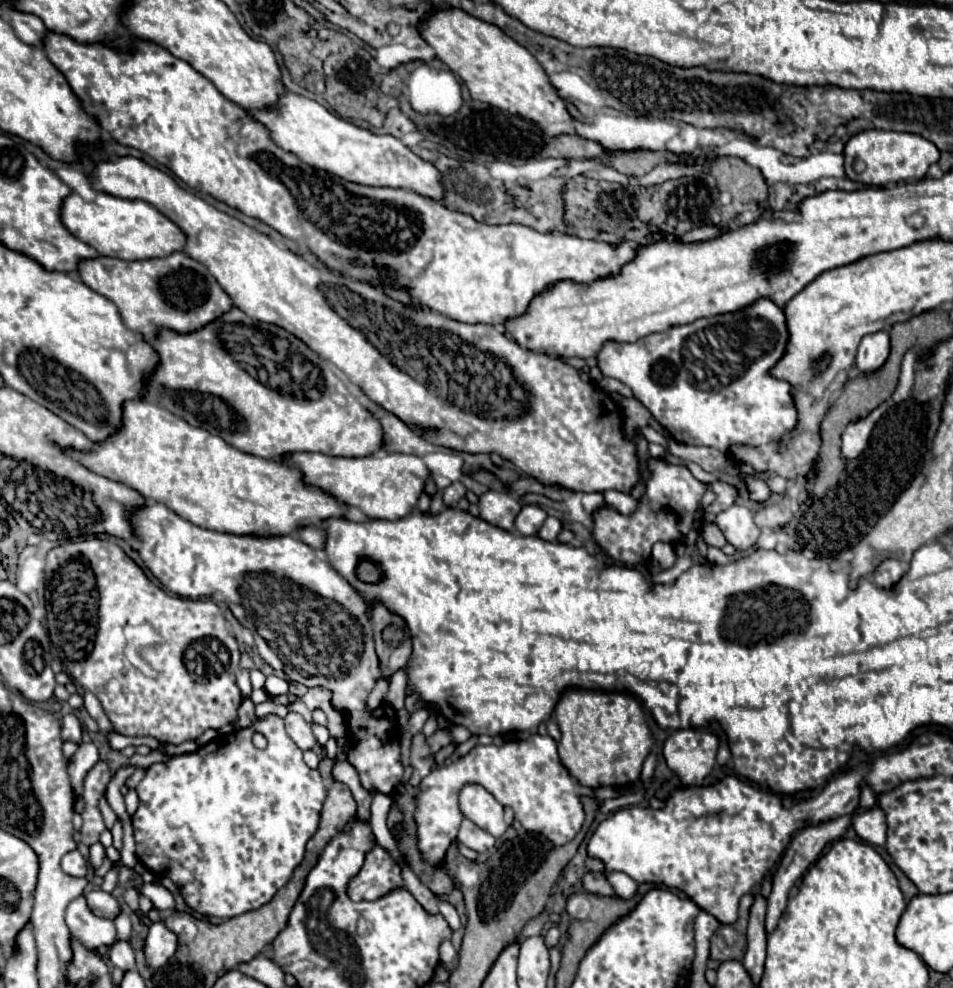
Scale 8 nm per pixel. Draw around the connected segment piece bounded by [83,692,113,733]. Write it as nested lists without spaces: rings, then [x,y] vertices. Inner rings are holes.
[[[87,692],[85,693],[83,700],[86,710],[88,710],[91,717],[97,722],[99,730],[102,733],[113,731],[112,725],[96,696],[90,692]]]

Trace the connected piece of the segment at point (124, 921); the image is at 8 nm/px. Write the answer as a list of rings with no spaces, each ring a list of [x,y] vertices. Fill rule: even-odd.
[[[122,912],[122,914],[114,920],[114,924],[116,924],[116,930],[118,930],[118,940],[120,940],[120,942],[128,942],[128,940],[130,940],[130,932],[132,932],[132,924],[130,924],[128,914]]]

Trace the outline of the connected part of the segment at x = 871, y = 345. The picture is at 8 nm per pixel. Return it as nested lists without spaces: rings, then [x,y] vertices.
[[[880,330],[878,334],[862,338],[854,368],[858,370],[858,374],[872,374],[874,370],[880,370],[886,364],[888,356],[890,356],[890,338],[886,330]]]

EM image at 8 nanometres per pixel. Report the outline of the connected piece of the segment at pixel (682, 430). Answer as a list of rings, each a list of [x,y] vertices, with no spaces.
[[[758,298],[742,310],[698,318],[682,326],[670,326],[666,332],[648,334],[636,342],[608,340],[596,354],[596,360],[602,374],[606,378],[624,382],[632,390],[634,398],[650,410],[650,414],[670,432],[676,442],[690,446],[710,446],[728,454],[732,446],[758,448],[768,442],[780,444],[786,434],[796,430],[798,412],[792,384],[772,376],[772,368],[786,354],[788,340],[790,332],[784,308],[776,306],[770,298]]]

